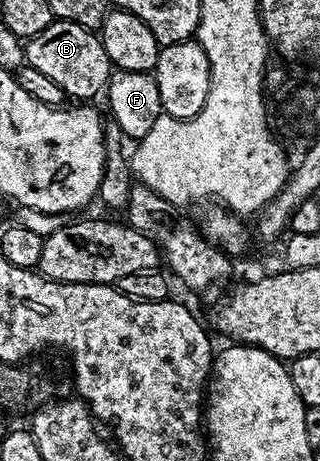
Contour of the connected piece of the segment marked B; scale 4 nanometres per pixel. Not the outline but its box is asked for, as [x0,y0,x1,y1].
[25,19,111,101]

